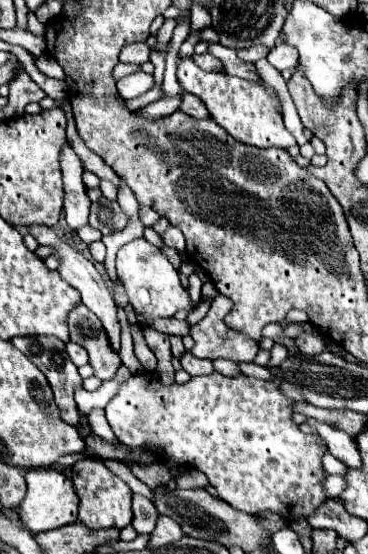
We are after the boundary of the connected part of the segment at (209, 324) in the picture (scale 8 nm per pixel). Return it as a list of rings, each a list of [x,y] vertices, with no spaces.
[[[217,295],[211,301],[209,313],[197,323],[191,325],[189,335],[195,341],[193,355],[199,359],[211,361],[219,358],[231,361],[253,361],[259,343],[251,341],[247,333],[239,333],[225,325],[225,315],[231,311],[231,299],[225,295]]]

